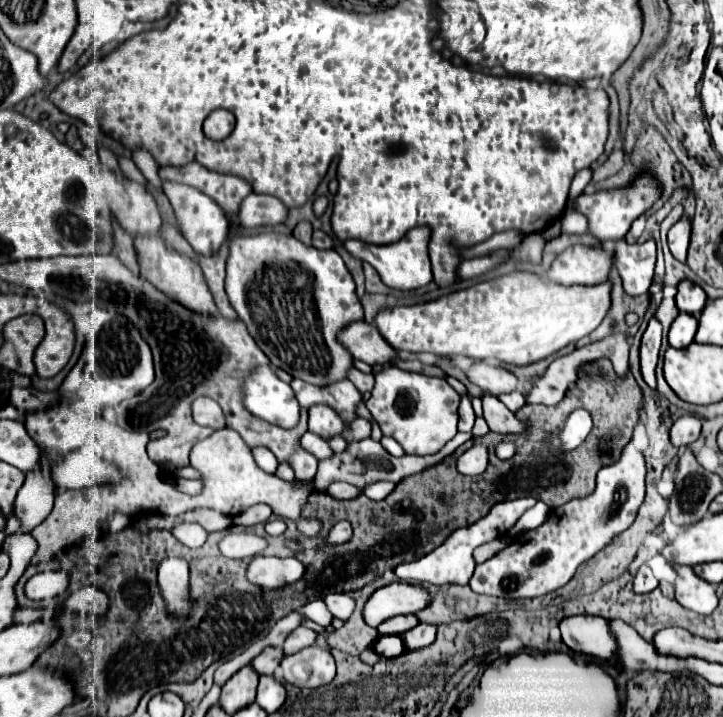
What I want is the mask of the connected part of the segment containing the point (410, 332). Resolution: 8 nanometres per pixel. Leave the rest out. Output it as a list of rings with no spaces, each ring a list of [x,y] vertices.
[[[511,272],[507,276],[475,284],[465,290],[457,290],[453,294],[439,296],[437,300],[413,306],[393,306],[381,308],[375,316],[375,326],[379,334],[389,342],[395,350],[405,352],[431,352],[437,356],[463,354],[473,360],[495,360],[513,366],[525,366],[531,362],[539,362],[567,344],[577,342],[579,338],[591,334],[601,320],[605,318],[611,298],[611,284],[603,282],[597,286],[571,286],[563,288],[559,284],[545,282],[543,278],[529,272]]]

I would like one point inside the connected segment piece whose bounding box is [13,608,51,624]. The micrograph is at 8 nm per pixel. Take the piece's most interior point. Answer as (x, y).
(20, 616)

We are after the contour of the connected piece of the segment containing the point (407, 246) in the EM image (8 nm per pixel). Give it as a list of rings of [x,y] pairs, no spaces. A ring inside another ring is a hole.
[[[413,228],[411,232],[407,232],[407,236],[403,240],[399,240],[395,244],[375,246],[375,244],[365,244],[363,240],[347,240],[347,250],[355,258],[369,262],[379,272],[381,280],[389,288],[415,290],[415,288],[425,286],[427,282],[433,280],[431,262],[429,262],[429,254],[427,254],[427,242],[429,242],[429,228]]]

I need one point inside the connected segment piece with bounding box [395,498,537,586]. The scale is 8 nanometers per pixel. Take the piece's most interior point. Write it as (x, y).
(452, 563)

